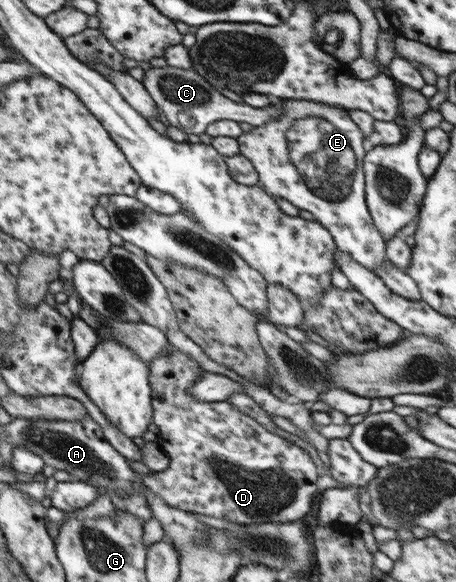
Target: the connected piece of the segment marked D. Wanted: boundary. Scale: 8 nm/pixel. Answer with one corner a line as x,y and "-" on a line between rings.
169,343
168,349
152,361
149,367
151,386
152,422
158,427
160,448
169,458
168,468
160,472
142,474
143,484
167,505
191,513
225,518
236,524
262,524
263,522
294,522
309,520
318,503
316,483
320,470
308,453
280,436
263,428
256,420
239,411
228,402
199,402
187,388
204,371
192,358

